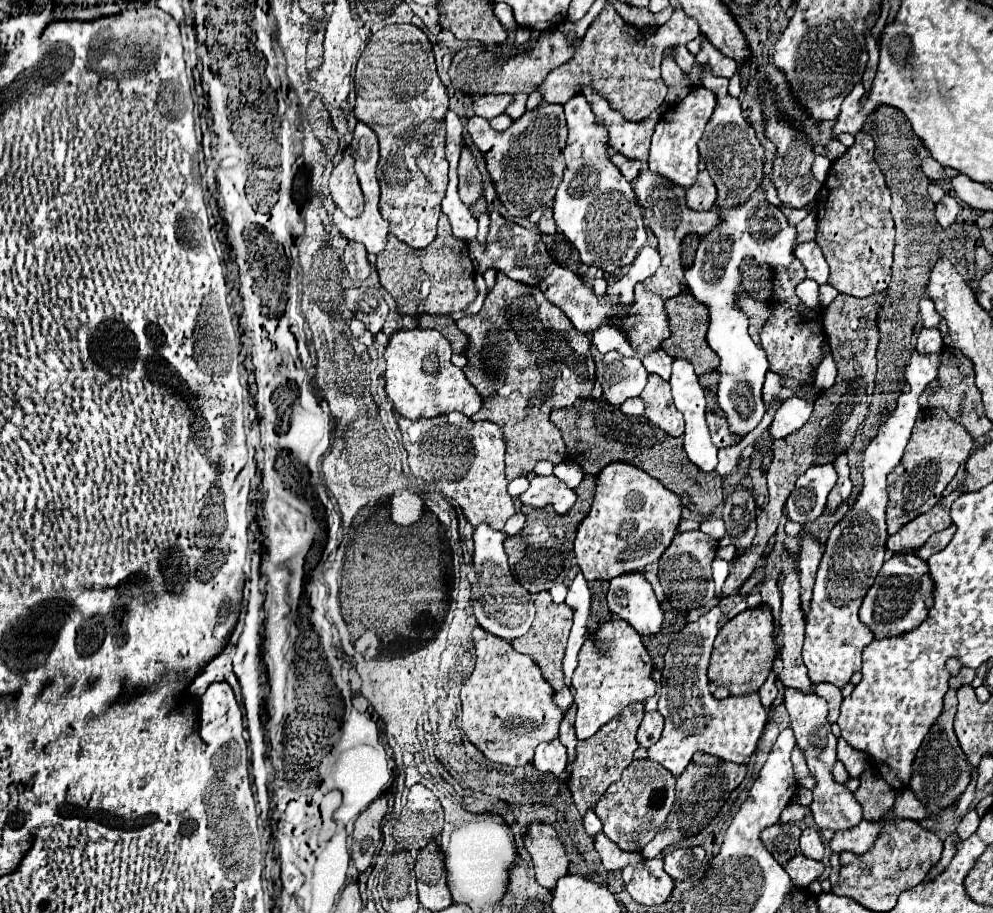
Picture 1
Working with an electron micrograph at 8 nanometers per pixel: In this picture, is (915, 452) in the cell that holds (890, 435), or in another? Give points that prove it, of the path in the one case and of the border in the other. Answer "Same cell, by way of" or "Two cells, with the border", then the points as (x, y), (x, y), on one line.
Two cells, with the border (887, 527), (886, 507), (888, 504), (888, 490), (886, 479), (895, 469), (895, 466), (899, 465), (905, 448), (909, 443), (915, 420), (922, 407)

